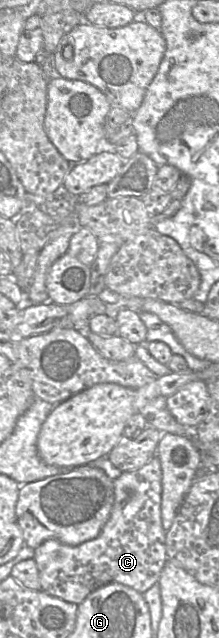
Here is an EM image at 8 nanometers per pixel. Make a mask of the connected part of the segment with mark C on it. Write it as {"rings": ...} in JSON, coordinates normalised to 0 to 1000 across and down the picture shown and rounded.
{"rings":[[[708,713],[653,732],[571,738],[521,754],[521,788],[502,810],[457,837],[347,856],[224,845],[155,861],[151,876],[178,895],[187,925],[233,934],[361,948],[438,923],[511,914],[548,914],[662,929],[721,914],[740,893],[767,879],[758,832],[735,812],[740,737],[731,719]]]}

